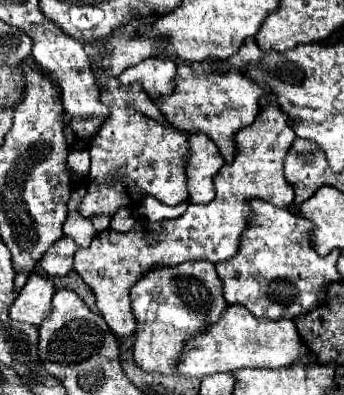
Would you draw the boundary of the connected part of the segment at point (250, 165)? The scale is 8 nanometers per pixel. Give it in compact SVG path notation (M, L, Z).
M270 94L266 100L268 104L262 106L256 122L236 134L238 156L232 164L222 166L214 176L216 198L212 202L188 204L184 216L160 224L138 220L138 224L124 234L104 230L88 248L76 252L74 270L92 288L100 314L118 338L132 336L136 332L136 320L130 308L130 288L140 276L152 268L178 266L188 260L208 260L212 264L230 260L238 252L240 238L250 226L250 200L258 198L278 208L288 208L294 202L294 188L284 178L284 156L296 134L288 126L286 114L280 112L276 96Z

